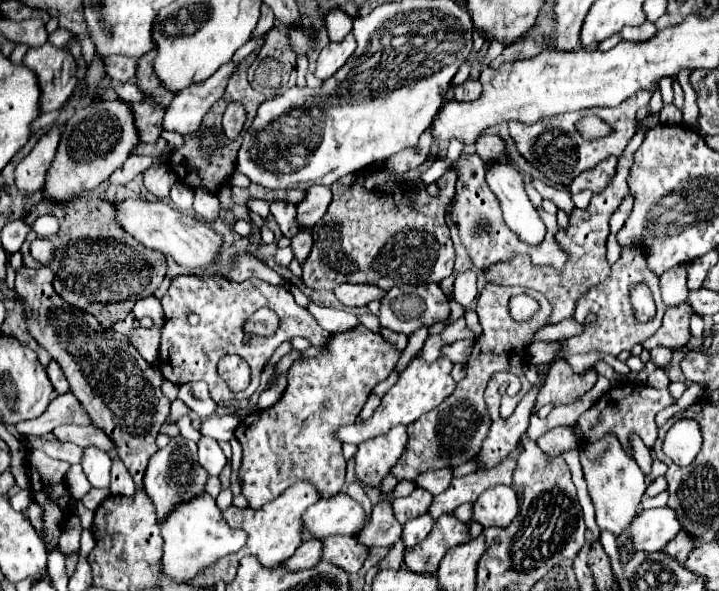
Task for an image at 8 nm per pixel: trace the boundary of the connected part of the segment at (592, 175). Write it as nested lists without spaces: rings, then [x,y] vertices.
[[[609,155],[607,159],[603,159],[597,167],[583,171],[581,175],[577,175],[573,179],[573,183],[569,185],[569,191],[575,195],[583,189],[591,189],[593,193],[603,191],[603,187],[607,187],[607,183],[611,181],[611,175],[615,175],[615,155]]]

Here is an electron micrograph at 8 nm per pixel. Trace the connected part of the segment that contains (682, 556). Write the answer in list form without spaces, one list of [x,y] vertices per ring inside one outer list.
[[[679,531],[679,533],[667,543],[667,547],[665,547],[663,551],[665,551],[667,555],[675,557],[679,563],[685,563],[687,557],[689,557],[689,553],[695,549],[695,545],[697,545],[697,539],[695,539],[693,535],[689,535],[687,531]]]

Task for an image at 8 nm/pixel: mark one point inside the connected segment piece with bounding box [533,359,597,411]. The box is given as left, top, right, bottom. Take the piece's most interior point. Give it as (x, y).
(562, 386)

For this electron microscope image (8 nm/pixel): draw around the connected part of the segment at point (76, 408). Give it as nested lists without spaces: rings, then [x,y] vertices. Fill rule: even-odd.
[[[69,391],[65,395],[57,395],[47,411],[43,415],[39,415],[37,419],[29,419],[29,421],[21,421],[17,423],[17,431],[21,435],[27,437],[45,437],[49,435],[49,431],[53,431],[59,425],[91,425],[91,417],[87,415],[87,411],[83,409],[83,405],[79,403],[79,399],[75,399],[75,395]]]

